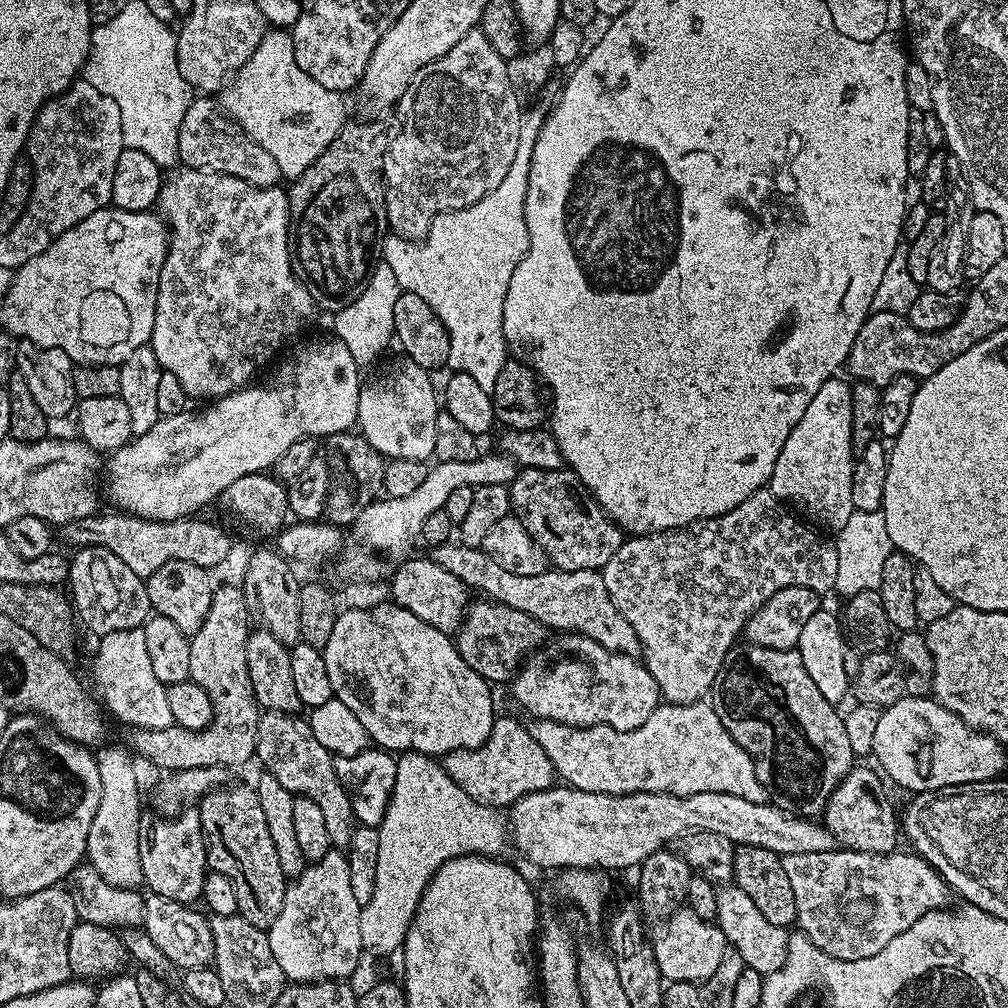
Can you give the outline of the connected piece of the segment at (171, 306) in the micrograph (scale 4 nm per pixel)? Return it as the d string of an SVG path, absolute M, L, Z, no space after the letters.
M184 168L163 181L160 186L158 212L168 225L168 253L166 262L162 262L162 274L158 278L158 306L154 314L154 330L150 346L158 358L163 371L174 374L178 382L182 382L182 390L193 401L211 402L222 396L229 396L249 383L248 380L267 360L272 360L280 352L280 347L287 340L292 340L312 319L318 315L314 298L296 279L292 270L292 253L290 251L290 229L288 227L288 194L283 187L259 188L242 178L234 178L217 172L203 172L197 168Z

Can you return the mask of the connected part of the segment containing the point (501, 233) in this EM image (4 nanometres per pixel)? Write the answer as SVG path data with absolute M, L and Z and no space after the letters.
M524 123L522 126L522 134L518 134L518 154L514 154L514 162L510 166L510 171L506 173L506 178L502 178L501 184L499 184L495 190L490 190L482 199L478 202L474 202L468 208L454 210L453 212L443 212L441 216L436 216L426 238L421 238L419 240L403 240L403 238L398 235L388 234L385 235L382 245L382 260L389 263L391 268L395 268L400 289L410 294L418 294L418 298L422 298L424 302L430 305L436 317L443 322L444 329L448 332L448 341L450 342L447 367L451 369L452 372L470 374L470 378L476 379L482 386L482 390L491 393L494 390L494 381L497 380L498 373L502 371L504 363L510 359L508 343L506 342L504 331L502 330L502 306L506 302L506 290L510 290L510 278L514 278L514 270L518 270L518 262L522 262L522 258L528 253L526 186L530 182L530 162L532 161L532 151L534 150L536 134L537 129L535 127L532 128L531 123Z

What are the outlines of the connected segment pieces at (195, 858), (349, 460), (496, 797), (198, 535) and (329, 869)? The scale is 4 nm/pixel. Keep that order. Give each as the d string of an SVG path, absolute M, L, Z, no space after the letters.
M188 806L173 816L176 816L173 820L156 820L149 828L147 825L143 829L140 837L142 878L151 895L170 898L179 904L192 906L203 897L204 879L210 871L200 809Z
M356 430L330 434L323 441L322 452L328 461L329 468L332 470L333 477L335 477L332 489L328 491L328 501L324 507L324 516L327 523L337 526L350 526L358 518L358 514L362 514L364 507L381 495L384 487L385 457L381 456L378 450L374 450L374 446L370 446L370 442L366 442L366 438Z
M504 714L497 715L490 738L486 738L482 746L449 752L443 757L442 767L474 802L497 810L511 809L518 798L551 788L557 779L550 758L546 758L546 750L534 742L531 731L525 725L523 728L514 717Z
M111 510L103 516L87 516L63 525L62 532L66 539L76 548L86 546L102 546L108 548L110 554L118 554L134 574L147 578L154 574L166 562L194 562L194 566L202 566L209 570L216 567L232 552L232 540L216 524L200 518L183 520L144 520L140 516L125 514L120 510Z
M333 850L326 858L311 861L304 873L289 883L282 914L266 929L270 950L278 966L282 966L285 981L298 984L315 984L317 980L347 981L364 952L358 927L361 907L350 887L350 866L343 851Z

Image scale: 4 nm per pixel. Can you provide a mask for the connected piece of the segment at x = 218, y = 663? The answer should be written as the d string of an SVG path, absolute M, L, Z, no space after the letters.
M221 583L210 602L206 622L202 622L200 629L190 637L190 678L210 694L214 706L210 726L202 730L175 726L135 729L131 733L130 748L137 757L145 756L150 763L172 772L244 764L255 757L262 709L254 698L250 670L246 666L246 642L250 631L248 616L250 605L244 597L243 587Z

